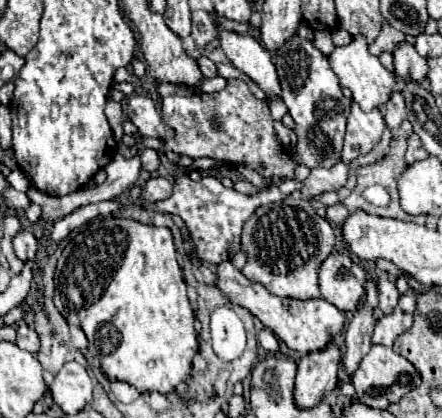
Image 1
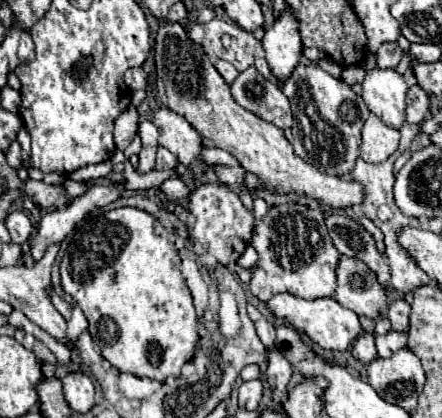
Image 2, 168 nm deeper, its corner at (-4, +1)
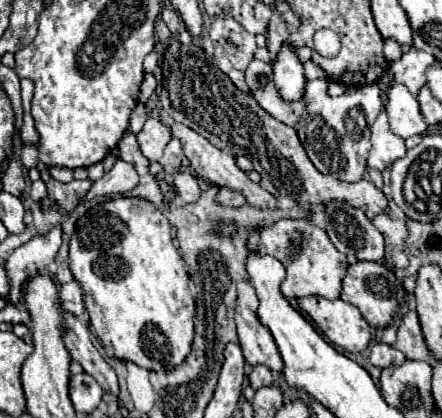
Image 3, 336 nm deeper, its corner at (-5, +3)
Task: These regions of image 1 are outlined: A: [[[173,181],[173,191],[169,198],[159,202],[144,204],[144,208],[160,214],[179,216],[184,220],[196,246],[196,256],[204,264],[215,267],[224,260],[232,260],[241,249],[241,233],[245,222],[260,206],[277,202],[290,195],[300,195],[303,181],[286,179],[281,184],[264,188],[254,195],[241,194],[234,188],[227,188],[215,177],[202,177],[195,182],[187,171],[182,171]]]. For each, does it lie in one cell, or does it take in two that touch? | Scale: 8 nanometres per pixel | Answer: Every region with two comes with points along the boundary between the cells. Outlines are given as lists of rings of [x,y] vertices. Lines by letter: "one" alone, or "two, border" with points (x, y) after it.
A: one

